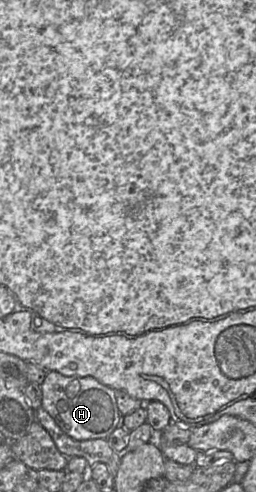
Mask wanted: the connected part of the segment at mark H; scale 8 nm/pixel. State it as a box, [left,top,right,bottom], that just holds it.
[40,371,123,440]

